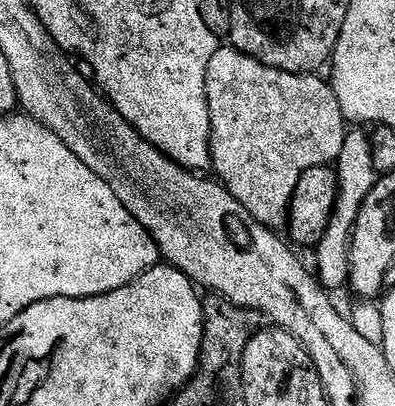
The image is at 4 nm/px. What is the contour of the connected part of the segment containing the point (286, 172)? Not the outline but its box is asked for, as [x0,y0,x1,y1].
[205,47,349,231]

